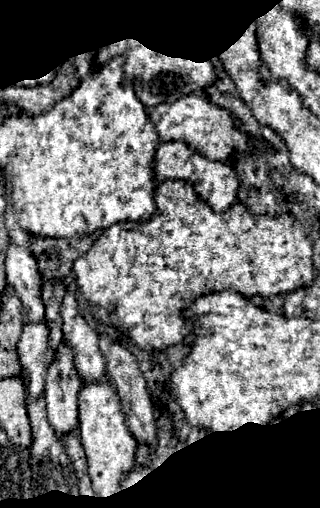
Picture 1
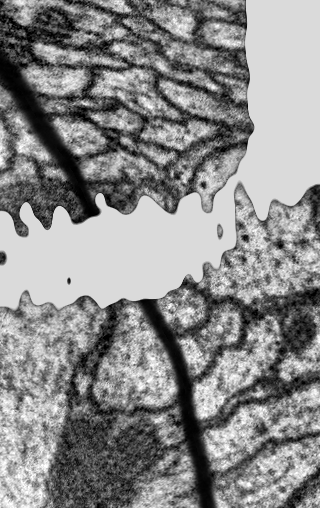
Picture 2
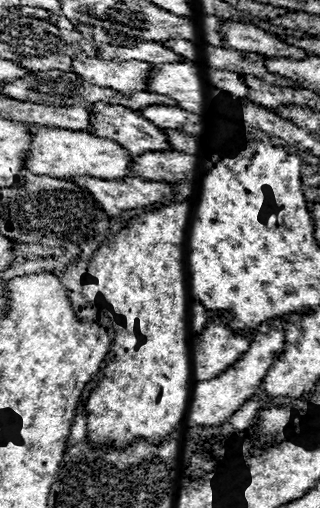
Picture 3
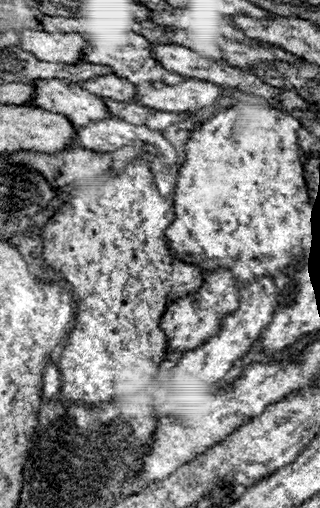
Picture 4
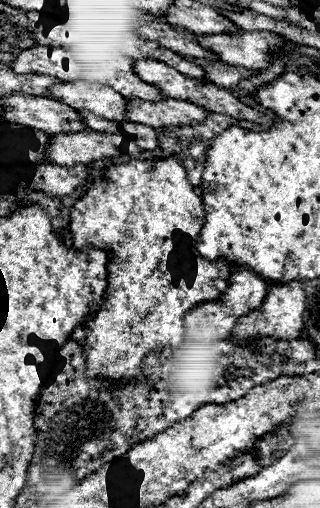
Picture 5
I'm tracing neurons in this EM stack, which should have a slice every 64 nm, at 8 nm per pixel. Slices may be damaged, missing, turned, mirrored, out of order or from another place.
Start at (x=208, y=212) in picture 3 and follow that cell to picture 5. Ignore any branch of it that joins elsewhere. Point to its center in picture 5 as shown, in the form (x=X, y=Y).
(x=268, y=207)

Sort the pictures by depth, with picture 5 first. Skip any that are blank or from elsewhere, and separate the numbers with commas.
5, 1, 2, 4, 3

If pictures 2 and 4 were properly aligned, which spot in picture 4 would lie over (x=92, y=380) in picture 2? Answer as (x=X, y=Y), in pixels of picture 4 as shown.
(x=60, y=361)

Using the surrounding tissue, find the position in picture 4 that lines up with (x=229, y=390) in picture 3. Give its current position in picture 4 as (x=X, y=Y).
(x=223, y=356)

